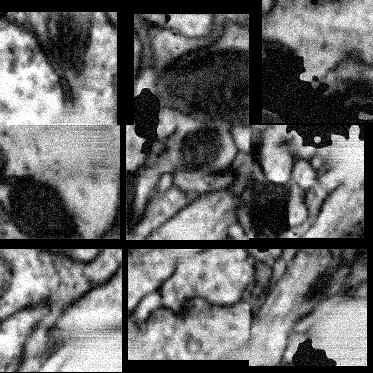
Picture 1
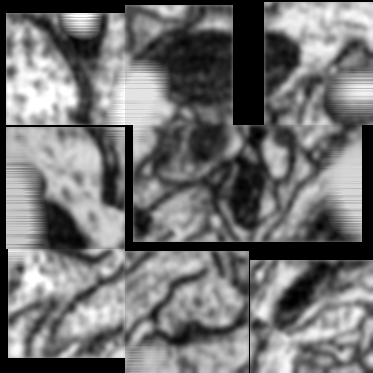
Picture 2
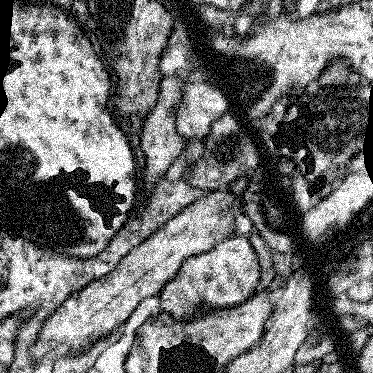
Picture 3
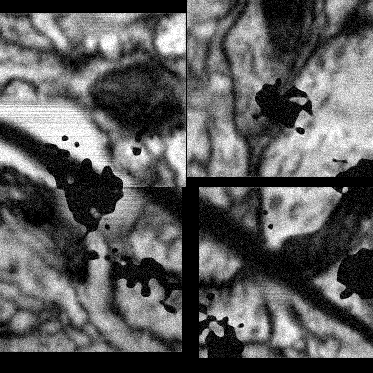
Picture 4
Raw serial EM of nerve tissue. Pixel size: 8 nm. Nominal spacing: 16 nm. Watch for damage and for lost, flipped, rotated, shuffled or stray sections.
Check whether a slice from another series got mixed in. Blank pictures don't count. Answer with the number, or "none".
none

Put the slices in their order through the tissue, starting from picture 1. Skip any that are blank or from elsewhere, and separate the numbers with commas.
1, 2, 3, 4

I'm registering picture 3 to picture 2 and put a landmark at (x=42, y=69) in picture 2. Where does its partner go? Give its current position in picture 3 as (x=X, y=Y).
(x=68, y=57)

